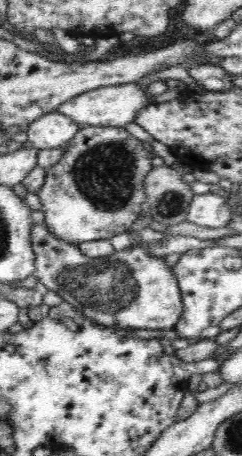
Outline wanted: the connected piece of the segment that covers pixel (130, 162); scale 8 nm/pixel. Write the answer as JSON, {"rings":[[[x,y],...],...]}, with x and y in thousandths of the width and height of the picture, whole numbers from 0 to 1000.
{"rings":[[[351,276],[335,279],[331,287],[310,294],[310,300],[281,309],[260,325],[256,346],[207,368],[190,368],[190,386],[178,406],[157,414],[157,430],[169,443],[165,467],[178,467],[186,478],[186,498],[202,500],[215,513],[252,529],[281,529],[293,537],[322,531],[393,529],[430,524],[442,526],[492,511],[517,511],[541,502],[541,493],[583,467],[587,445],[603,441],[599,390],[632,371],[624,349],[645,340],[591,309],[533,294],[508,279],[413,279],[413,276]]]}

